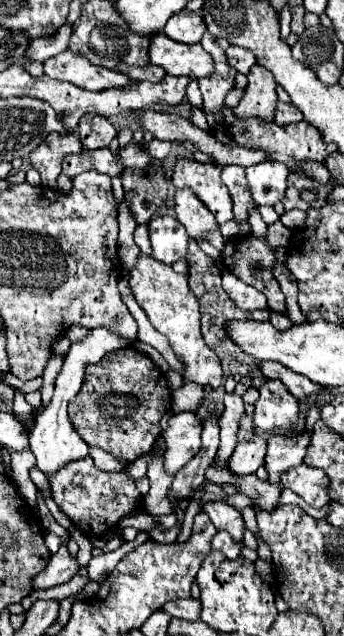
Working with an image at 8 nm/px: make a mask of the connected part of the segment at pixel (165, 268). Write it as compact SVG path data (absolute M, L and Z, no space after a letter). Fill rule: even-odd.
M139 253L137 263L129 273L129 285L133 289L137 303L147 313L151 325L169 339L171 349L175 351L177 359L183 363L183 373L181 373L183 379L191 383L199 383L203 387L209 385L217 389L223 383L223 371L217 355L207 347L207 343L201 337L199 303L187 285L187 275L179 275L169 265L155 261L151 255Z

